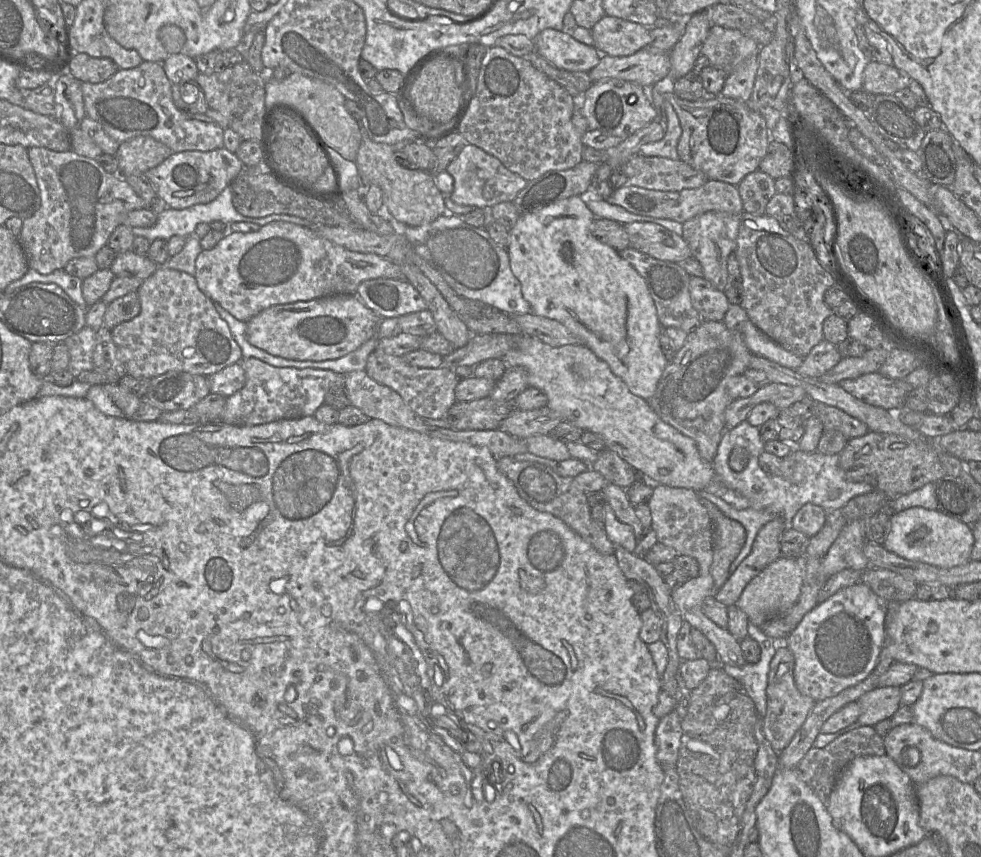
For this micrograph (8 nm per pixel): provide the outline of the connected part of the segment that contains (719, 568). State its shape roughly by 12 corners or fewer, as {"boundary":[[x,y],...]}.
{"boundary":[[701,501],[714,526],[715,590],[745,544],[746,531],[715,504]]}

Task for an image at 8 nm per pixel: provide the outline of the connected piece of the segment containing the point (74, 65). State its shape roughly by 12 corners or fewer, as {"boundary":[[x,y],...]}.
{"boundary":[[74,53],[67,73],[101,83],[118,71],[109,58]]}

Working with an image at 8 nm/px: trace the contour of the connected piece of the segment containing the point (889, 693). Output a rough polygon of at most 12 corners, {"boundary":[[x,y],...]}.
{"boundary":[[877,687],[857,703],[860,726],[874,727],[901,706],[901,687]]}

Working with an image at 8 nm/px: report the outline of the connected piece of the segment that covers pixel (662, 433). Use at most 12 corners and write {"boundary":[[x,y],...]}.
{"boundary":[[518,335],[547,406],[654,484],[738,510],[693,439],[586,345]]}

